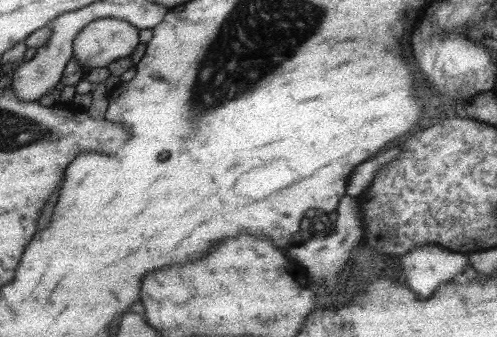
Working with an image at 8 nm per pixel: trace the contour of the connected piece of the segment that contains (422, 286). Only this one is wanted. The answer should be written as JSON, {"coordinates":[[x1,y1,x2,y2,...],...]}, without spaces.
{"coordinates":[[430,244,412,249,400,260,406,284,412,286,420,298,428,298,440,284,452,280,456,274,464,274,466,264,464,254]]}

